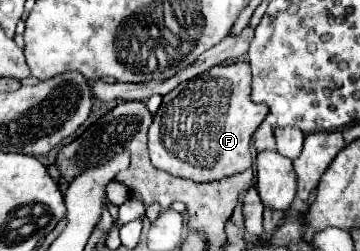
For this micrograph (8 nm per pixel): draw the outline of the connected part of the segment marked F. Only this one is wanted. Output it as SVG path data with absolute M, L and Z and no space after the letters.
M247 63L217 65L163 97L149 127L149 157L157 169L191 181L219 181L251 167L255 129L267 117L267 107L251 101L251 69Z

